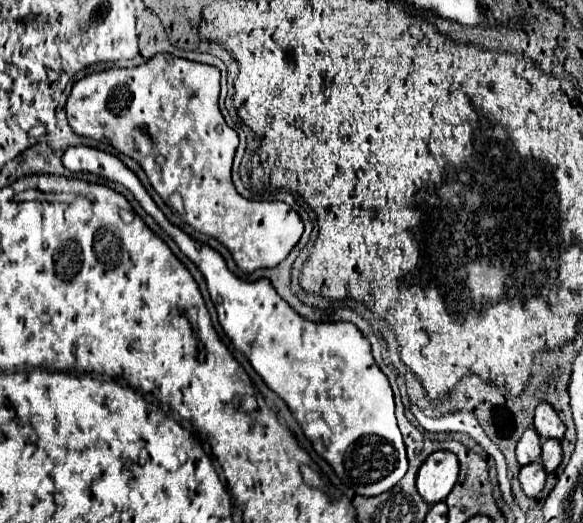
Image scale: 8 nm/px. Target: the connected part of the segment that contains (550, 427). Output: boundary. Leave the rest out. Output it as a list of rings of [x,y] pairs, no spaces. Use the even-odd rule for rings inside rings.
[[[540,403],[536,407],[536,415],[534,415],[534,429],[538,431],[538,435],[542,439],[554,437],[554,439],[562,439],[564,437],[564,423],[560,421],[558,413],[554,411],[554,407],[550,403]]]

